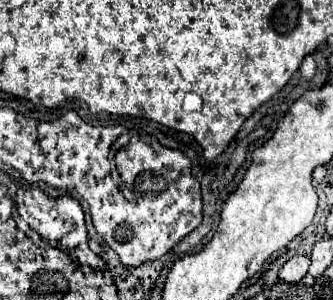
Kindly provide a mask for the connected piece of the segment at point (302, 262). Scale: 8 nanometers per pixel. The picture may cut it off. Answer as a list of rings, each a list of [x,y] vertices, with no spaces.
[[[294,255],[282,265],[280,279],[286,283],[298,283],[308,273],[308,267],[310,267],[310,259],[306,255]]]

